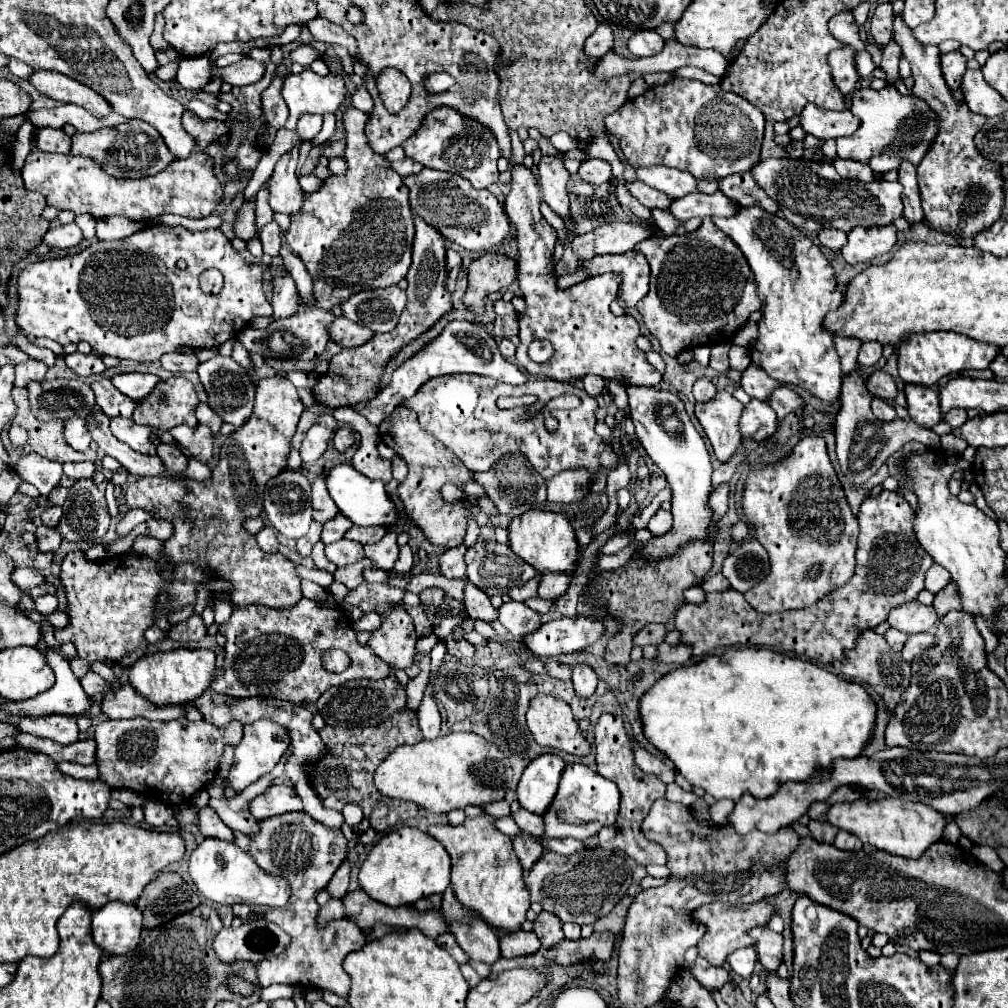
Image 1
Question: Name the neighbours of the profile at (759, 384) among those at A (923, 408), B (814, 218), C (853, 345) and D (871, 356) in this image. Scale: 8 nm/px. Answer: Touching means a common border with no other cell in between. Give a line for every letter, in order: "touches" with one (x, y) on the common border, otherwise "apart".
A: apart
B: apart
C: apart
D: apart

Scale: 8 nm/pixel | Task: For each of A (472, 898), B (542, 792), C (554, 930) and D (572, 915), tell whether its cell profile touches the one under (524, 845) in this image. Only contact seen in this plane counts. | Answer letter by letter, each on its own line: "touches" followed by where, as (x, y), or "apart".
A: touches (517, 856)
B: apart
C: apart
D: touches (535, 862)

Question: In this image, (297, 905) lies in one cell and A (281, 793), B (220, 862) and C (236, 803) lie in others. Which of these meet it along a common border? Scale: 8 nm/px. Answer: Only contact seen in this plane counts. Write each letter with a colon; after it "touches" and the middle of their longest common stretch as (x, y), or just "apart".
A: touches (280, 814)
B: touches (273, 874)
C: touches (257, 831)

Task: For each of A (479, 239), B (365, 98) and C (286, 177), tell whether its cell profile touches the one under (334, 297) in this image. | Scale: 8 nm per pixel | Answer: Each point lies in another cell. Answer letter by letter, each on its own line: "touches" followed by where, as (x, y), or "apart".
A: touches (408, 196)
B: touches (360, 110)
C: touches (300, 206)

